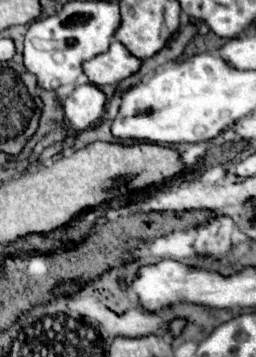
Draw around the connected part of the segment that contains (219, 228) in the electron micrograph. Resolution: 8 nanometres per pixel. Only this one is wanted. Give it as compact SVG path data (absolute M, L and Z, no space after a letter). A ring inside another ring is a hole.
M216 216L208 224L200 226L194 238L194 252L198 256L208 258L222 258L230 250L230 234L232 234L234 222L230 216Z

